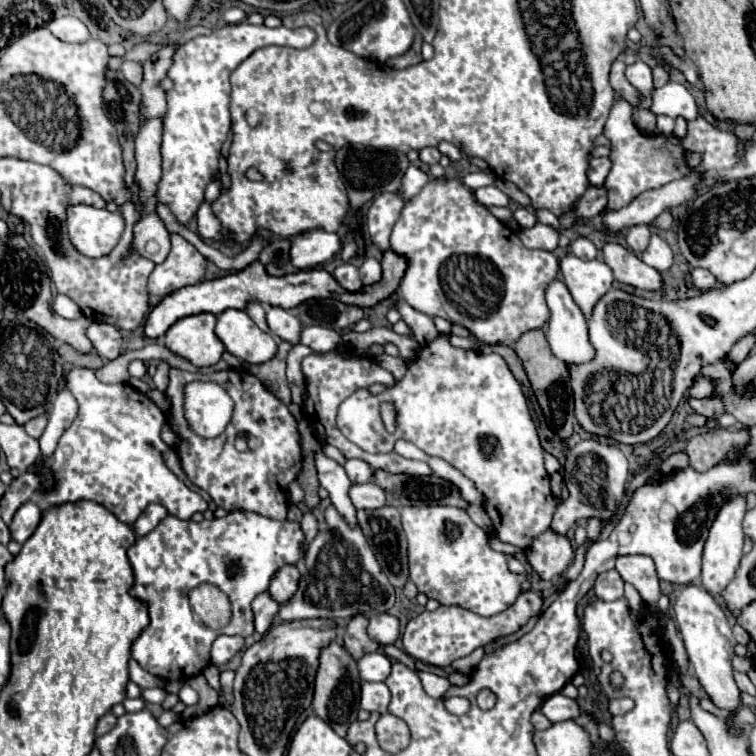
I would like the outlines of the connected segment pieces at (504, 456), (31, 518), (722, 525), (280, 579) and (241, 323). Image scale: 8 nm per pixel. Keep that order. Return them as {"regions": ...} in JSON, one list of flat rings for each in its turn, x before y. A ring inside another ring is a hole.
{"regions":[[[440,334,420,348,400,382,380,394,360,388,348,396,338,408,338,428,366,452,392,452,394,442,404,438,428,456,438,456,458,468,484,494,484,510,502,542,526,550,532,538,552,522,556,500,544,470,536,426,522,386,498,354,456,348,448,336],[386,400,394,402,398,412,396,434,388,434,380,418,378,408],[486,440,494,444,490,452,482,448]],[[36,502,22,504,22,508,18,508,18,512,14,514,14,520,10,524,12,540,16,540,18,544,24,544,34,534,40,520,42,520,42,510]],[[738,496,722,506,722,510,718,512,718,516,710,528,708,544,704,546,704,556,702,556,702,584,710,594,722,596,724,588,736,576,736,570,738,570,740,558,742,558,742,544,744,544,744,534,742,534,744,514,746,514,746,500,742,496]],[[286,564,274,574,274,578,270,580,270,588,268,590,274,596,274,600,278,600,282,604,296,592,298,580,300,580,298,568,292,566,292,564]],[[226,310,218,314,216,336,226,350,248,364,262,364,274,358,276,342,262,332,244,310]]]}

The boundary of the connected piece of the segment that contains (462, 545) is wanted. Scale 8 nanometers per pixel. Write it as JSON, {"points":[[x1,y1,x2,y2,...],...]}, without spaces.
{"points":[[404,506,402,510,402,528,408,538,408,564,410,564,410,580,424,592,428,598,438,600,446,606,460,606,480,616,494,616,508,610,518,594,522,592,520,584,528,578,526,574,514,574,508,568,506,556,492,550,488,542,488,534,472,522,472,518,462,508,452,506]]}

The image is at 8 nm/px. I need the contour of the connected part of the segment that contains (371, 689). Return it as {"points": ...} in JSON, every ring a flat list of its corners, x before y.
{"points":[[362,682,362,698,360,698,360,708,368,712,380,712,384,714,390,704,390,690,384,682,372,684,372,682]]}

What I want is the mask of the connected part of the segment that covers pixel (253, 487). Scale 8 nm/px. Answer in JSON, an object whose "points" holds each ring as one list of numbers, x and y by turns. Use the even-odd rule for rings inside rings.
{"points":[[172,368,166,394,172,402,170,422,174,424,174,430,182,440,178,446,182,468,192,484,206,490,216,506,224,508,226,512,250,510,274,520,286,520,286,488,292,480,296,480,302,468,300,434,296,428,296,420,286,404,270,394,254,374,234,368,212,374,194,374],[196,380,220,384,234,400,232,420,228,422,226,430,216,438,198,436,184,418,184,386]]}

